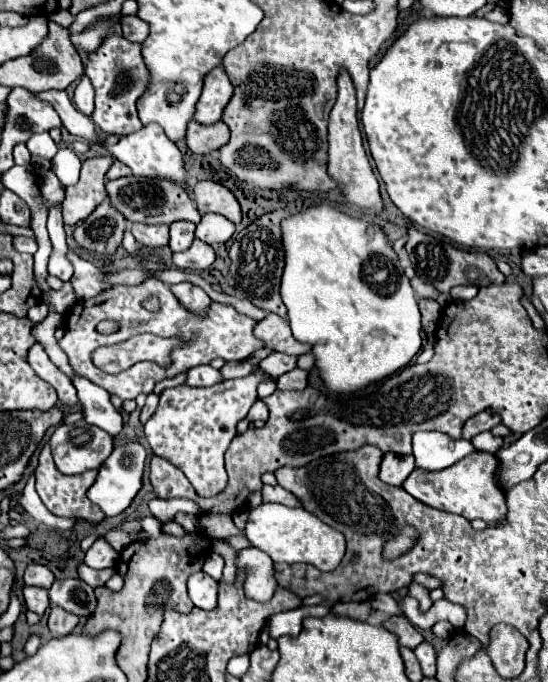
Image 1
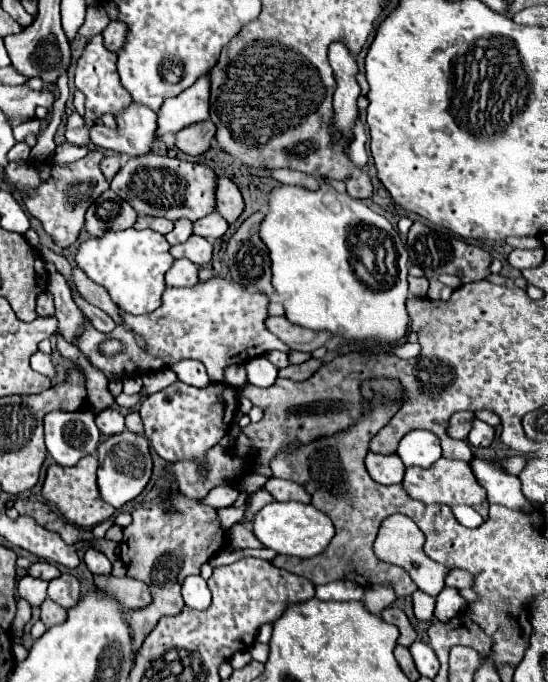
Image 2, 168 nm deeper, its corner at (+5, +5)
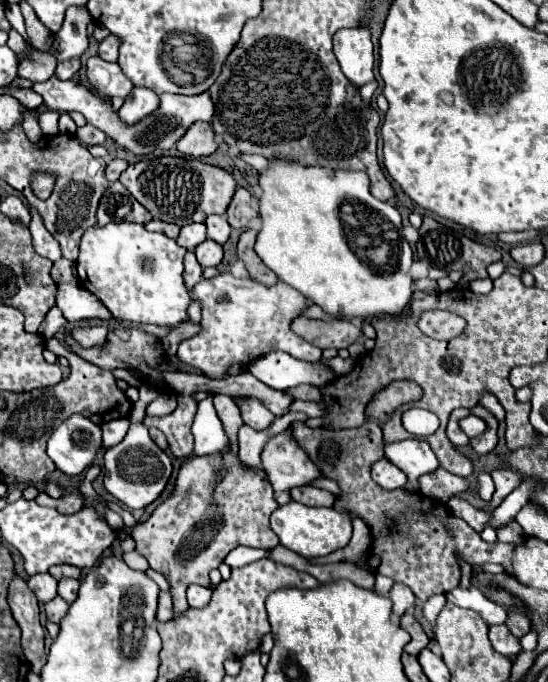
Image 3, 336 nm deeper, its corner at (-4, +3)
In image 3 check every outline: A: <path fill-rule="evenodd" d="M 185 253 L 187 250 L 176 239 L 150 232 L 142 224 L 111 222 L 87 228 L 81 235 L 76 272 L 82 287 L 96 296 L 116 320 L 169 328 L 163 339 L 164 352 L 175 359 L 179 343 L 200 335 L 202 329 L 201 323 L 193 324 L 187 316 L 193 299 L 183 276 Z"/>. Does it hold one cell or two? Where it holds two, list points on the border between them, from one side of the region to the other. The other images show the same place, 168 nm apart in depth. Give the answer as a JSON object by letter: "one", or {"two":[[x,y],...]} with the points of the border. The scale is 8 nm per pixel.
{"A":"one"}

